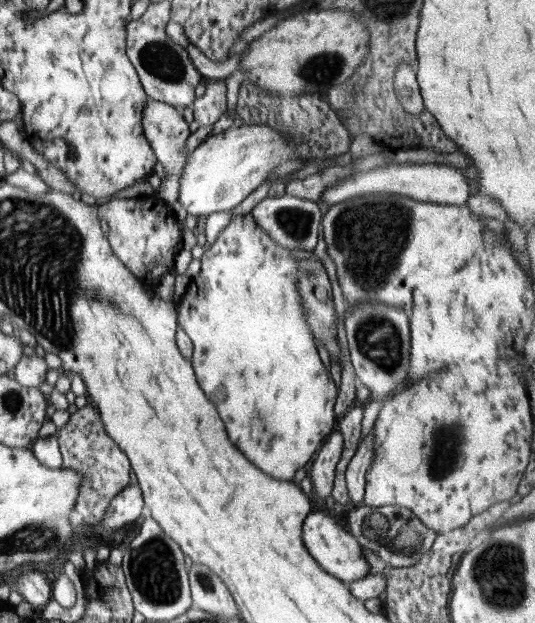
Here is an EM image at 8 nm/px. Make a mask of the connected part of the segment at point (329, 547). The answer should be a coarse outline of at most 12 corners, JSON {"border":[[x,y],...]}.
{"border":[[308,515],[302,538],[329,575],[369,576],[365,549],[333,517]]}

